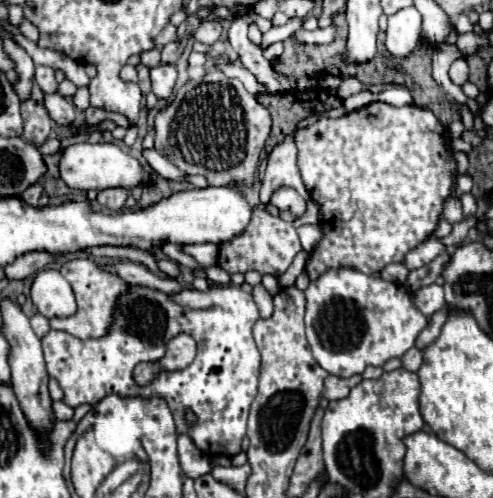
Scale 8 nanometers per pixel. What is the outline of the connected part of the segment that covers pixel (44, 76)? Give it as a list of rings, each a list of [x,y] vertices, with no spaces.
[[[36,66],[36,84],[42,88],[44,94],[54,94],[58,84],[54,78],[54,70],[48,66]]]

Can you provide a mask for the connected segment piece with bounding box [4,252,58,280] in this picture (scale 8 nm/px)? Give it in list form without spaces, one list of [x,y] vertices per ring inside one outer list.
[[[32,252],[32,254],[24,254],[20,258],[16,258],[12,264],[8,264],[4,268],[6,276],[10,280],[22,280],[38,270],[42,270],[46,264],[50,264],[58,254],[50,254],[50,252]]]

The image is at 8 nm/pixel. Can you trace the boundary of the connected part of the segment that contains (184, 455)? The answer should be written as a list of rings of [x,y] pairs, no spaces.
[[[178,436],[178,462],[190,478],[210,472],[208,458],[188,440],[188,436]]]

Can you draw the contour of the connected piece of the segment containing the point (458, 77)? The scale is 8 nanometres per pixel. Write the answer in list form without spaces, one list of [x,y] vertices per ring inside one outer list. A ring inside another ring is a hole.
[[[460,58],[458,62],[454,62],[450,66],[450,80],[456,84],[456,86],[462,86],[464,82],[468,82],[468,64],[464,62],[464,58]]]

